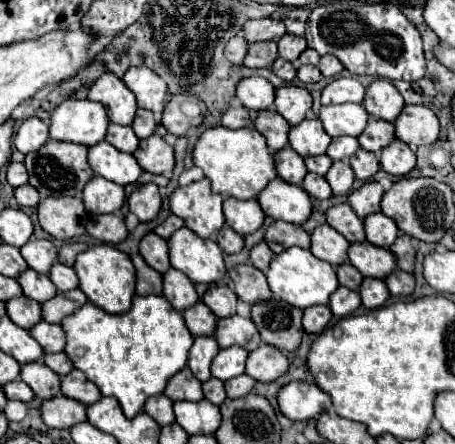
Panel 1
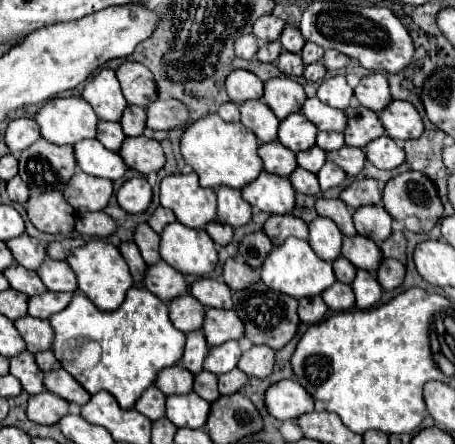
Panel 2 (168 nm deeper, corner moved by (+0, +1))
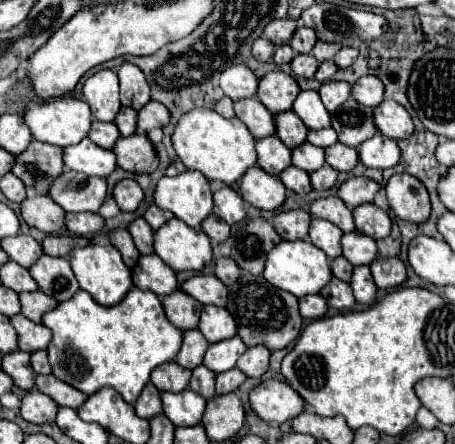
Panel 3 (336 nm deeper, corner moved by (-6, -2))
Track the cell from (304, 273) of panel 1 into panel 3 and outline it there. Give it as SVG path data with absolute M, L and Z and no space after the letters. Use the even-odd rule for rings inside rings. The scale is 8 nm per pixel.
M303 239L303 241L281 241L267 255L267 265L265 265L263 277L271 285L275 285L275 287L279 287L279 289L283 289L299 299L305 295L319 293L329 283L329 279L333 279L333 273L331 273L329 257L319 247L315 247L311 241Z

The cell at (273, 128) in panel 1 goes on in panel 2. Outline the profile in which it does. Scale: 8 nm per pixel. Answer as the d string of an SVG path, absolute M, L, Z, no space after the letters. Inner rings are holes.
M247 100L239 104L241 110L241 124L249 128L259 142L273 142L277 138L279 120L273 116L271 108L261 100Z

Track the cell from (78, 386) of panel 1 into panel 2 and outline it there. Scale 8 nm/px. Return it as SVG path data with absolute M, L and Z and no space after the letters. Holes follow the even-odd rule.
M63 368L47 372L43 378L43 386L45 386L45 390L61 396L63 400L75 402L79 406L87 404L91 398L91 394L85 394L81 384L77 384L77 380L73 380L73 376L69 376L69 372L65 372Z

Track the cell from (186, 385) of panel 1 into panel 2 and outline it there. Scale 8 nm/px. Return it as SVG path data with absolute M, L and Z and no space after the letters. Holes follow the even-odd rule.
M175 364L175 366L169 366L169 368L163 368L157 378L155 378L155 386L165 394L187 394L193 390L193 374Z

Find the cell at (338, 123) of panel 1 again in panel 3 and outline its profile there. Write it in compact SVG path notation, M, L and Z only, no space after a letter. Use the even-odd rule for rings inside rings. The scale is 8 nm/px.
M301 91L293 103L293 113L297 113L309 129L331 127L331 113L325 111L317 91Z

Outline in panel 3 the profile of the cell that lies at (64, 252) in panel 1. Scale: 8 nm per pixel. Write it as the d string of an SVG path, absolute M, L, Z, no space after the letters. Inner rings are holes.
M63 235L63 237L45 237L41 247L43 253L51 255L51 257L67 257L73 249L77 247L85 247L89 245L89 239L85 237L75 237L75 235Z

